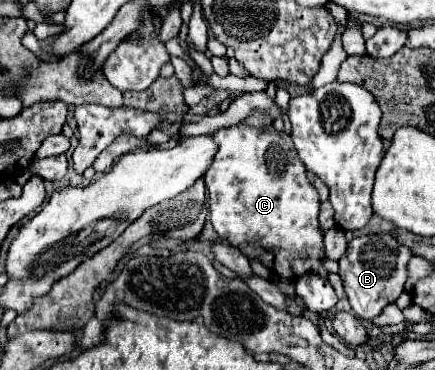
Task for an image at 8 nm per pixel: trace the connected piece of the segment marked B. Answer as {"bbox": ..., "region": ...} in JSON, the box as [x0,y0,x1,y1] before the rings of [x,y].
{"bbox":[339,233,411,321],"region":[[[387,233],[361,235],[349,241],[347,253],[339,259],[339,275],[343,279],[347,299],[357,317],[371,321],[383,311],[385,305],[395,303],[395,299],[403,293],[409,259],[411,251],[407,251],[407,247],[397,243],[397,239]]]}

